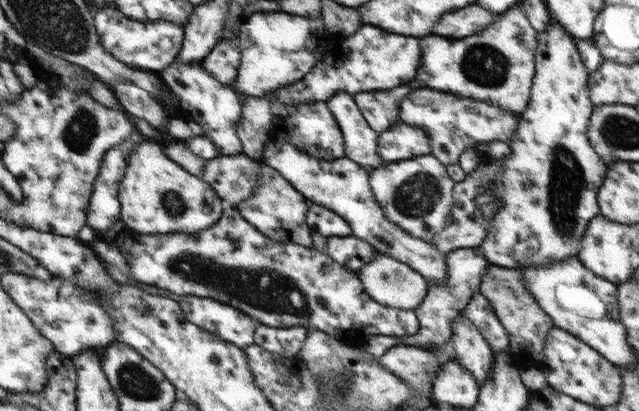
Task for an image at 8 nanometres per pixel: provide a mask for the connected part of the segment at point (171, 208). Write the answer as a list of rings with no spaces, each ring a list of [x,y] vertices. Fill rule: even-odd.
[[[93,81],[89,94],[106,107],[124,111],[135,124],[136,133],[140,137],[137,148],[131,152],[131,156],[127,156],[127,176],[121,187],[122,221],[126,226],[141,234],[198,233],[215,226],[225,211],[223,199],[205,180],[192,175],[169,156],[163,155],[161,145],[153,141],[159,130],[148,125],[144,119],[129,114],[113,90],[103,81]]]

